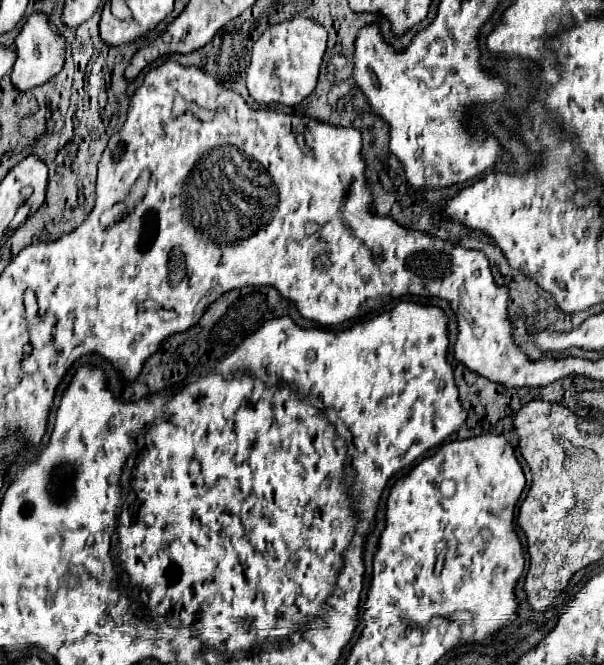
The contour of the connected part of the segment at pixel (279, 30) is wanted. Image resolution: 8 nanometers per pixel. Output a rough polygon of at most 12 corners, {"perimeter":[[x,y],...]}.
{"perimeter":[[296,17],[268,27],[246,77],[260,105],[316,87],[327,31]]}

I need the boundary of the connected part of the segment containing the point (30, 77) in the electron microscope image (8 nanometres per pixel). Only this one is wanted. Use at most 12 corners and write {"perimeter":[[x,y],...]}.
{"perimeter":[[44,13],[16,37],[12,83],[20,91],[54,79],[66,39]]}

